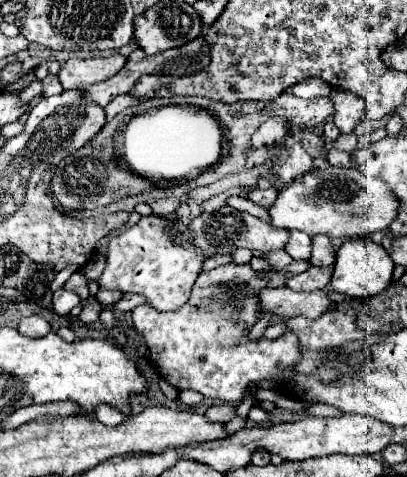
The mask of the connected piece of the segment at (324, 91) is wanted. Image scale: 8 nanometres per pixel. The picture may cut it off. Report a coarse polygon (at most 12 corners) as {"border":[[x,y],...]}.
{"border":[[308,77],[288,89],[296,97],[328,97],[330,85]]}

